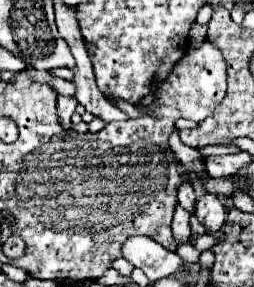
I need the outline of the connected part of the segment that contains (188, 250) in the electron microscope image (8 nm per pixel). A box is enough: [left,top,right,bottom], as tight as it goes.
[176,241,202,267]

